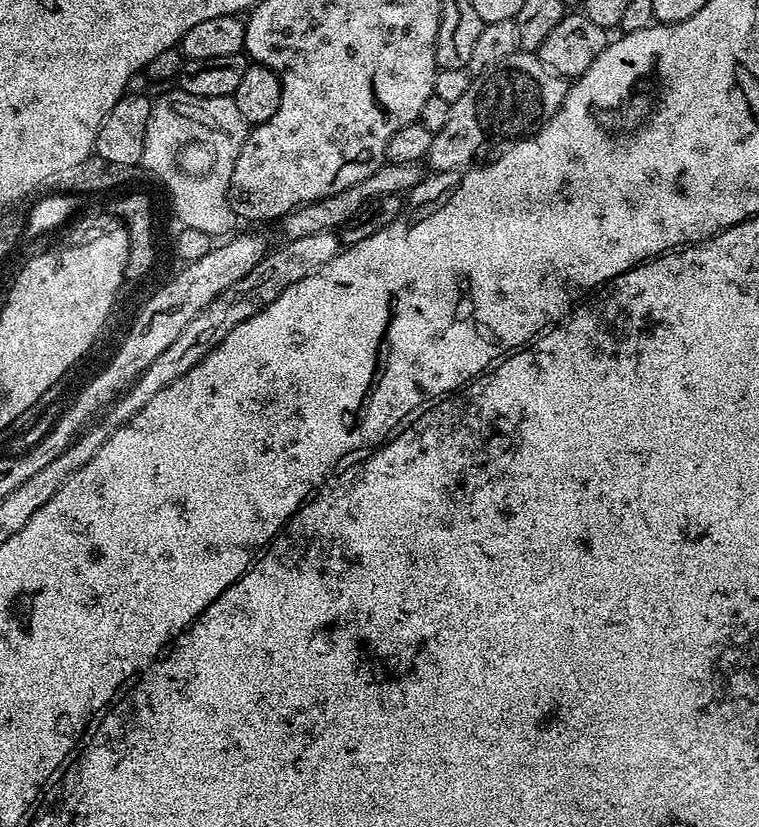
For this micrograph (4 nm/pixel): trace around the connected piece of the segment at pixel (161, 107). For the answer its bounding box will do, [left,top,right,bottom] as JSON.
[142,90,250,238]

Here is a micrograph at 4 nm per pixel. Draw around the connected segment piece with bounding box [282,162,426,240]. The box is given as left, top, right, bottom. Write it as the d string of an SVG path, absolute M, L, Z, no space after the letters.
M385 162L381 164L378 170L374 170L374 174L370 178L366 178L362 182L358 182L354 186L342 190L338 194L322 198L314 204L301 204L293 212L286 213L282 217L285 237L288 240L293 240L294 238L302 238L306 234L336 232L343 228L345 224L348 224L350 218L354 218L354 214L358 214L358 210L362 210L366 202L370 202L382 194L411 193L412 189L417 188L420 181L425 179L425 176L426 168L421 162L402 162L401 164L389 164Z

